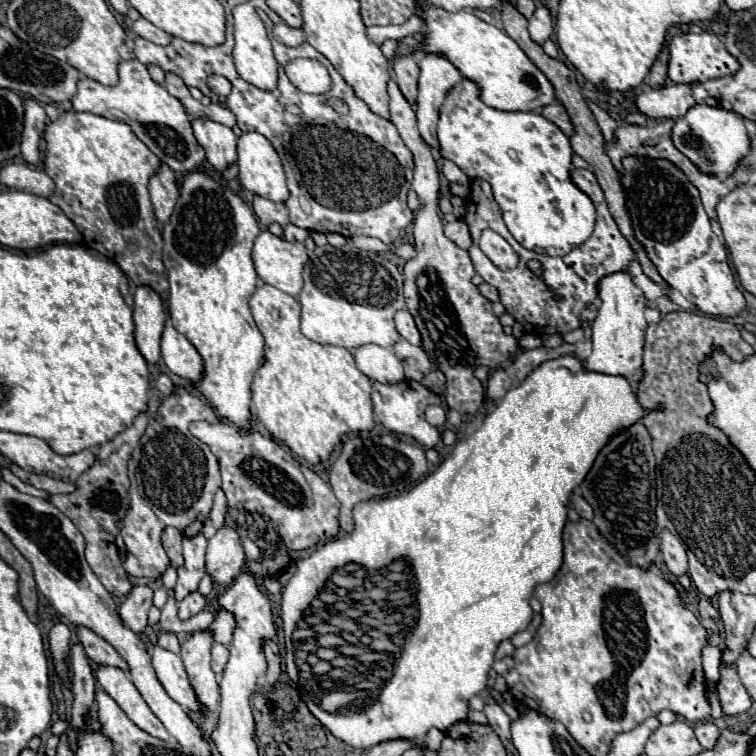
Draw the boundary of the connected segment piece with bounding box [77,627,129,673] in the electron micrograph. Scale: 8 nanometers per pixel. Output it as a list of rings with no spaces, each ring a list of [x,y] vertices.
[[[79,627],[77,629],[77,639],[81,639],[85,651],[87,651],[87,657],[97,663],[97,665],[107,665],[107,667],[119,667],[121,671],[129,671],[129,665],[127,661],[105,641],[101,639],[99,635],[95,635],[91,629],[87,627]]]

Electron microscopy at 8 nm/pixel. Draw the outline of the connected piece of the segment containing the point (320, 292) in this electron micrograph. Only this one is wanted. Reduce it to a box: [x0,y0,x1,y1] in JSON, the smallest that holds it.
[299,245,405,349]

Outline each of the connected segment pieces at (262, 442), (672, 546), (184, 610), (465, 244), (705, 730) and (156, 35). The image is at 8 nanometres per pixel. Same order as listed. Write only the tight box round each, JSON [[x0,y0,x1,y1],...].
[[189,421,339,551],[661,529,687,575],[177,591,205,621],[445,219,471,249],[695,721,719,749],[131,17,171,45]]

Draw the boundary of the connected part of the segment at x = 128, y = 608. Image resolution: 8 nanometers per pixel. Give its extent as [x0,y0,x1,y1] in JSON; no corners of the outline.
[119,585,153,633]

